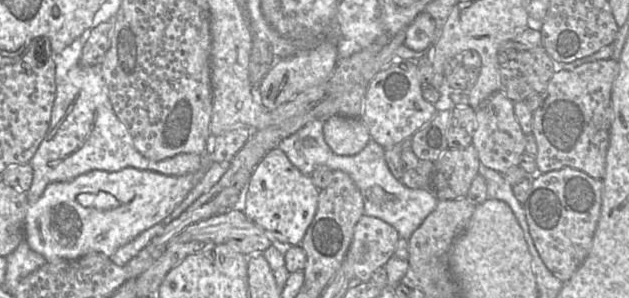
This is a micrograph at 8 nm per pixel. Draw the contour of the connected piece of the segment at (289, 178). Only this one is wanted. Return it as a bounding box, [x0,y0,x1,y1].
[238,148,320,247]

